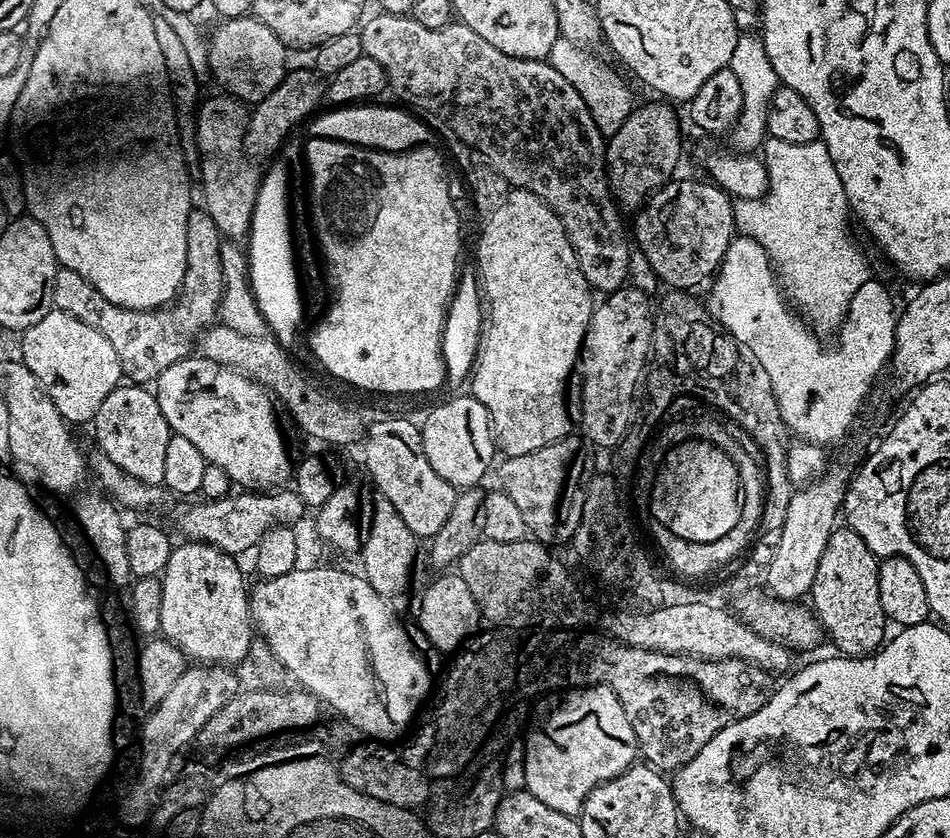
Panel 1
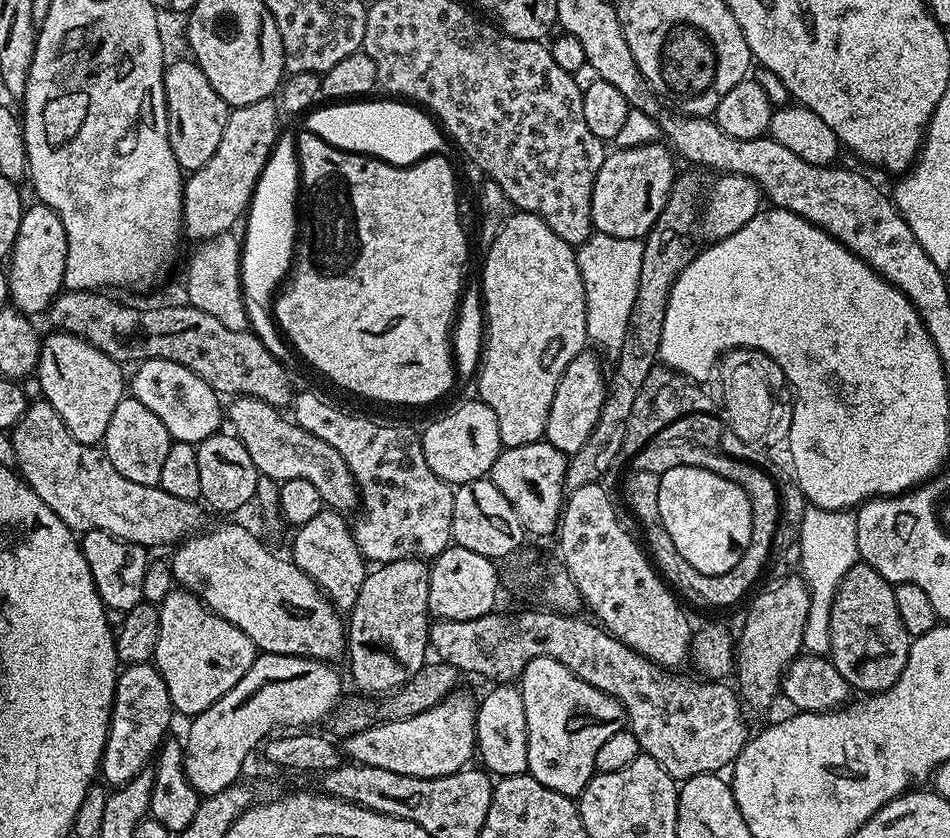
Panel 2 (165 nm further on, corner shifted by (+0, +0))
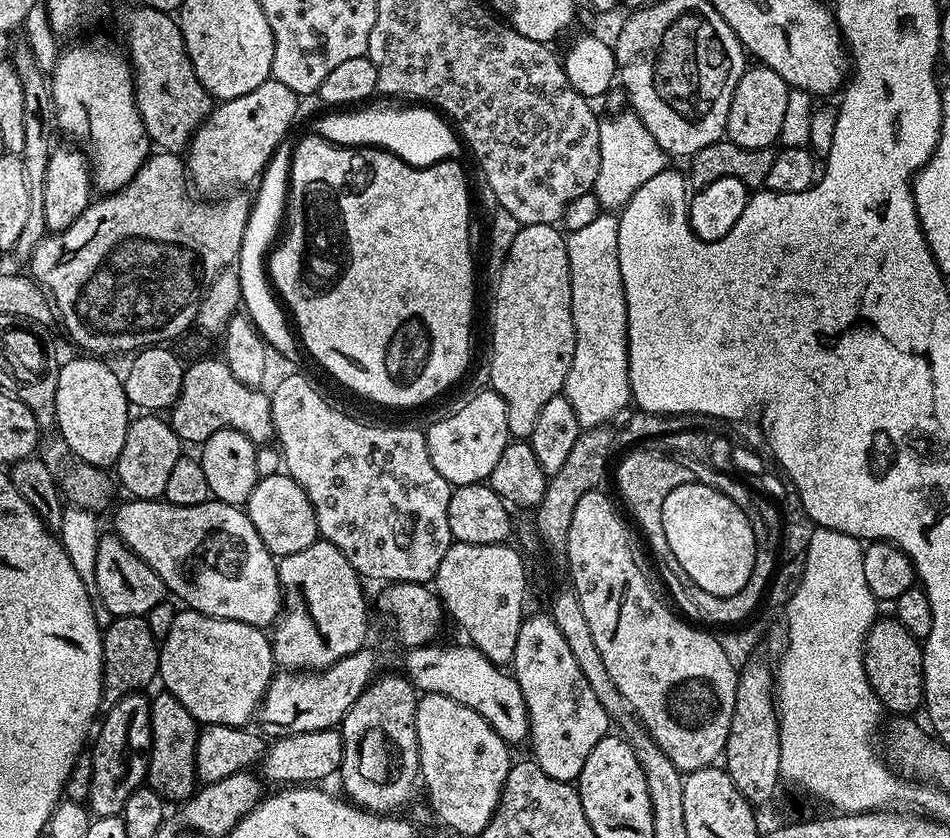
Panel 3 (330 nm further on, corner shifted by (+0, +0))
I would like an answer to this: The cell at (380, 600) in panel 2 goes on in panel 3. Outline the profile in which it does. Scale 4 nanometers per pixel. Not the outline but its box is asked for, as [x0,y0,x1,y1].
[338,675,420,814]

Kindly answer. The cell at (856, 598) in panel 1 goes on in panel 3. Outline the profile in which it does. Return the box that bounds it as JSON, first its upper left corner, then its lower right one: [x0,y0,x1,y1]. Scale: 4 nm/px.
[864,618,924,714]

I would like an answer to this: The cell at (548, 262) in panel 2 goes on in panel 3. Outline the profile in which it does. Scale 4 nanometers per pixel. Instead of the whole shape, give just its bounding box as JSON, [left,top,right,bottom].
[488,224,575,438]

